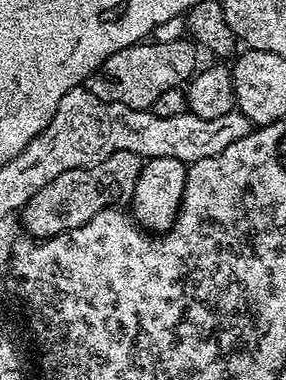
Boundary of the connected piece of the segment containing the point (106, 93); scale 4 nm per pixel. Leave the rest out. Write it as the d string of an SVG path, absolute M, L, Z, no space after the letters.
M182 39L173 43L159 43L152 40L150 43L140 45L128 45L126 49L115 51L96 71L89 76L87 87L91 95L95 95L101 101L107 103L123 103L132 109L152 110L155 99L163 95L163 91L180 89L192 78L199 69L199 49L192 40Z

